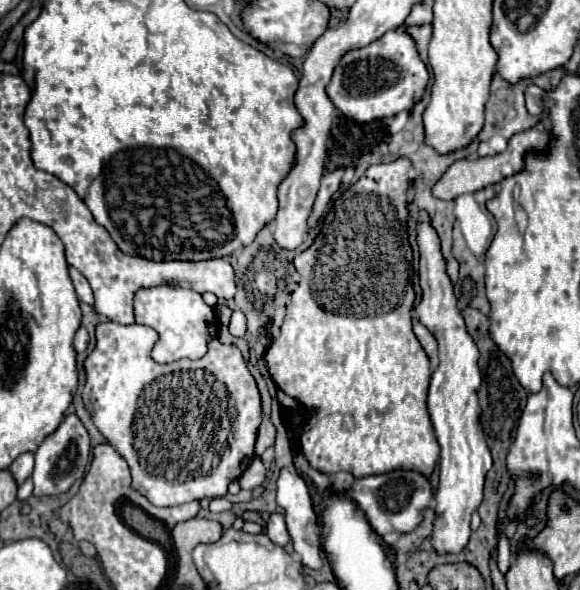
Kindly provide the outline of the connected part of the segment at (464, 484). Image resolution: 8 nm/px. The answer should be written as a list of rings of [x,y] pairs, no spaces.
[[[421,213],[419,223],[419,279],[423,287],[421,303],[415,307],[417,319],[433,333],[439,341],[439,367],[431,377],[429,385],[429,415],[437,441],[441,445],[439,461],[439,485],[435,493],[435,527],[433,527],[433,549],[437,553],[457,553],[469,541],[469,521],[473,511],[483,501],[483,479],[491,469],[491,453],[487,449],[483,431],[479,427],[479,403],[477,387],[481,383],[481,371],[477,367],[479,351],[475,341],[465,329],[461,311],[457,309],[457,297],[445,271],[445,259],[441,255],[439,237],[429,223],[429,217]]]

